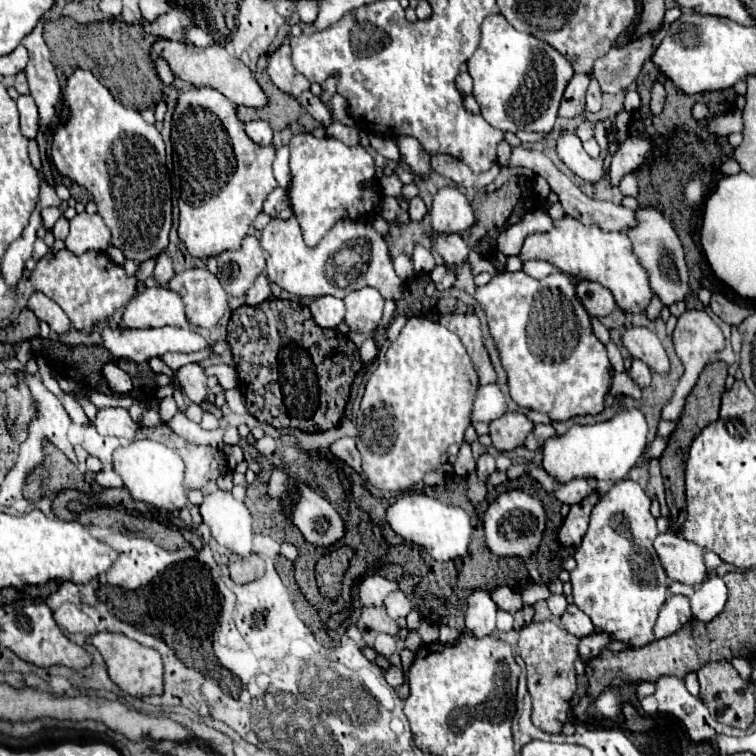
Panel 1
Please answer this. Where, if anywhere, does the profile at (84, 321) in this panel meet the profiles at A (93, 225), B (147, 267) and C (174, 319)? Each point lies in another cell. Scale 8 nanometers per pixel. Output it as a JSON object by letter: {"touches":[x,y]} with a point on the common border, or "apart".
{"A":{"touches":[84,252]},"B":{"touches":[137,282]},"C":{"touches":[131,299]}}

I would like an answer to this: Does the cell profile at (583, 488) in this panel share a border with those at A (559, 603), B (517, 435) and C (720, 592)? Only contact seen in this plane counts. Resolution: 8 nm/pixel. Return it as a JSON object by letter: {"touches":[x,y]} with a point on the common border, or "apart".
{"A":"apart","B":"apart","C":"apart"}

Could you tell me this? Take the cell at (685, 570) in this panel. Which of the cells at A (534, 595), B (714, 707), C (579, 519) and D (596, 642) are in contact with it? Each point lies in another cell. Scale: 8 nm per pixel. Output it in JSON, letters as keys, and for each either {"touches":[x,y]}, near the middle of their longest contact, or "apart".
{"A":"apart","B":"apart","C":"apart","D":"apart"}

